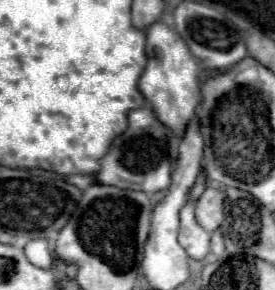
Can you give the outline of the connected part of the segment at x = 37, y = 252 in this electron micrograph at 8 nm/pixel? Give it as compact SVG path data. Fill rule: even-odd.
M31 240L29 244L25 244L25 256L39 268L49 268L53 264L53 254L49 252L47 240Z

